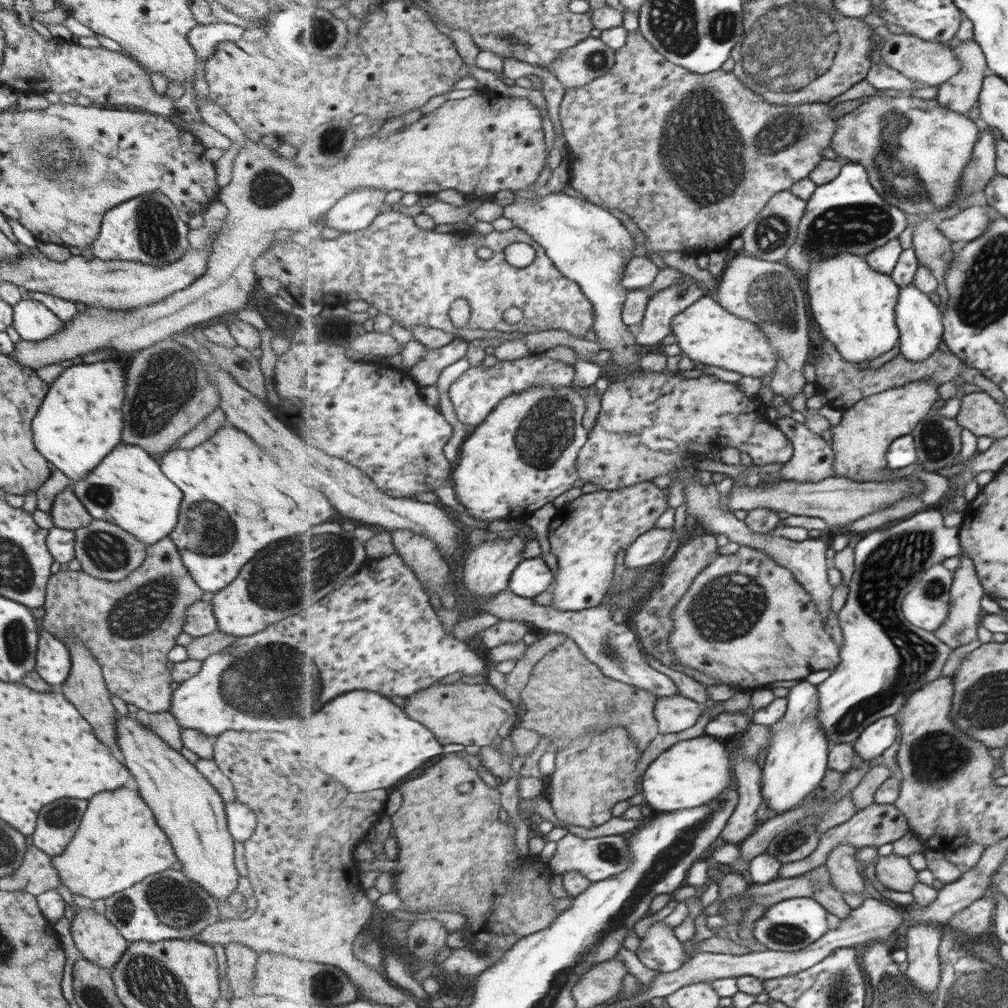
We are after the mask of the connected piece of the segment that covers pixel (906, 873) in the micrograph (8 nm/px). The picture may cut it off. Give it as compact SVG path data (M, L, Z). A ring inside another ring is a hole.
M891 853L881 857L876 863L876 878L887 889L899 892L912 892L917 884L917 870L906 857Z

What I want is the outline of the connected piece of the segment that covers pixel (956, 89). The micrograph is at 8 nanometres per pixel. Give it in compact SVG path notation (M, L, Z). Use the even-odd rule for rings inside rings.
M975 41L962 42L953 48L954 53L958 55L958 59L962 62L961 72L955 75L946 83L940 84L937 87L937 99L949 111L957 112L957 114L967 115L974 106L977 106L978 94L981 90L982 78L987 73L986 62Z

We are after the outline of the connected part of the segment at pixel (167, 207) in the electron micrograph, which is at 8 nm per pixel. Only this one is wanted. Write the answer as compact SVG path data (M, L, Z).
M160 192L136 196L110 208L100 220L100 229L86 249L102 261L122 260L161 266L175 262L188 249L188 225L177 215L172 202Z

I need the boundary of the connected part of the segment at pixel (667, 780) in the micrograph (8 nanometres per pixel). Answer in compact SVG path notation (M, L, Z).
M702 734L663 751L647 767L641 784L647 804L655 813L665 813L707 805L727 791L731 780L731 753L715 737Z

